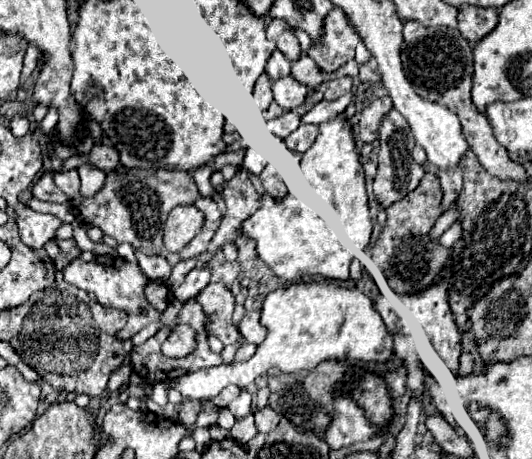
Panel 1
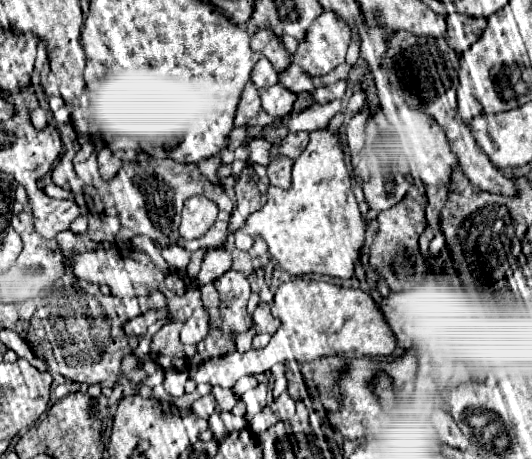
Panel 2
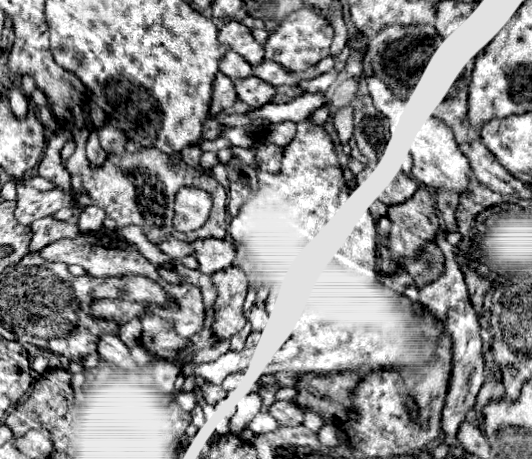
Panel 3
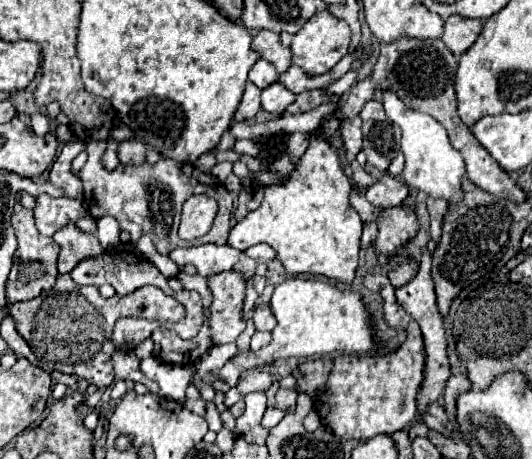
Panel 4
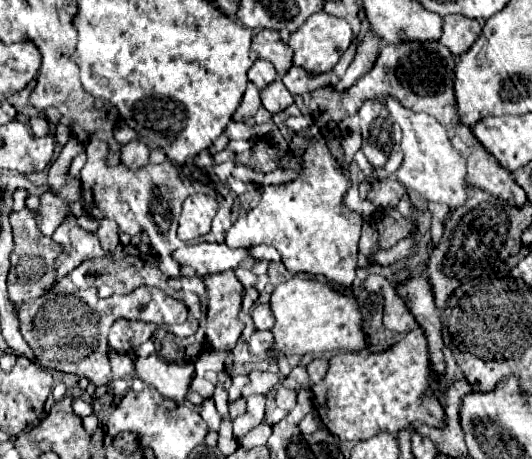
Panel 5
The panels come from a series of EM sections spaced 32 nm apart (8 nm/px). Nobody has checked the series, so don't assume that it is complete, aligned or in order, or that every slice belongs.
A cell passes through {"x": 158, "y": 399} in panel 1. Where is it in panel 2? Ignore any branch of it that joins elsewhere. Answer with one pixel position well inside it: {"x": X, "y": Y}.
{"x": 175, "y": 382}

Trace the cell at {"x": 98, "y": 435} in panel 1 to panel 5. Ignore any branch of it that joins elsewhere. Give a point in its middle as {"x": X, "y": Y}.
{"x": 63, "y": 433}

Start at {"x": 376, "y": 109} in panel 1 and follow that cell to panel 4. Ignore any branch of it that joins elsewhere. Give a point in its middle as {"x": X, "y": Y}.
{"x": 352, "y": 132}

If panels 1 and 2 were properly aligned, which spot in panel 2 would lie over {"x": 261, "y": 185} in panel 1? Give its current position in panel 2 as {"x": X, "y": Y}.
{"x": 268, "y": 180}

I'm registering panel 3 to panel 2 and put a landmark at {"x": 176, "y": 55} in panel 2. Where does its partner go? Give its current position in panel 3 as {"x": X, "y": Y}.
{"x": 140, "y": 35}

